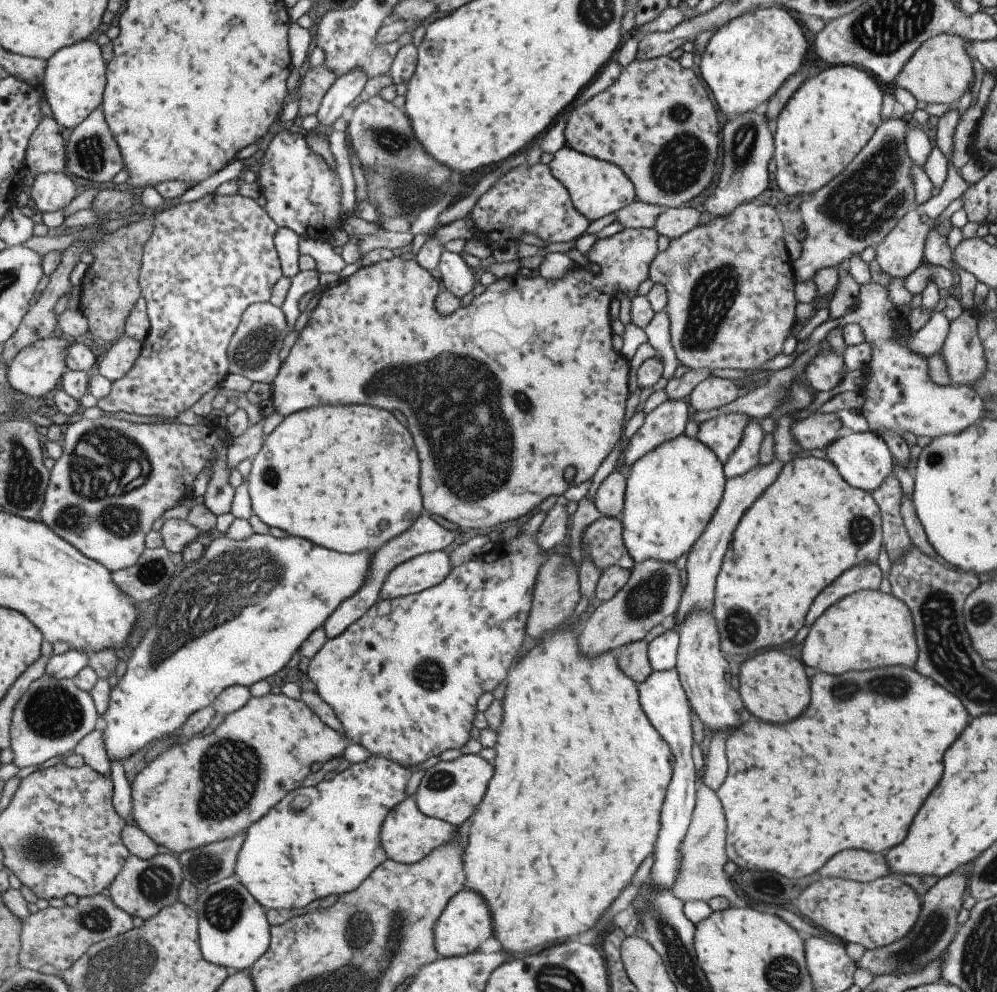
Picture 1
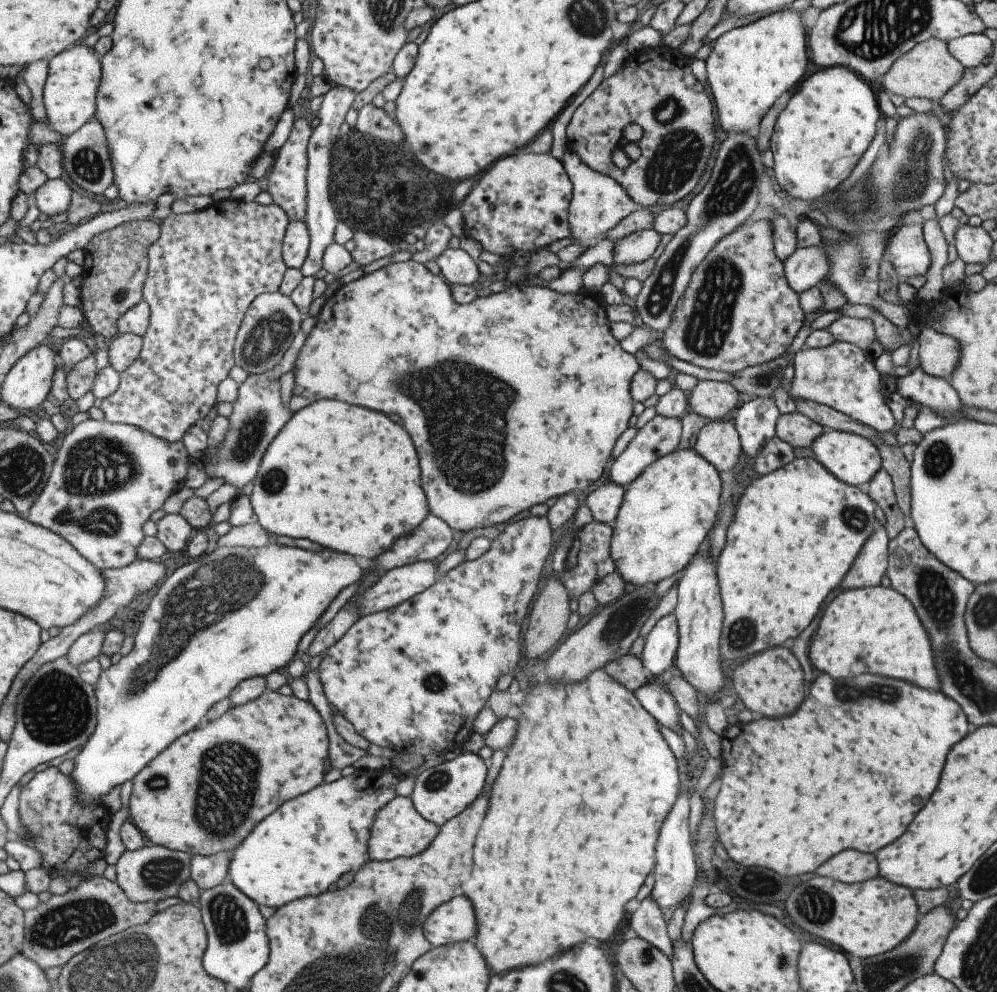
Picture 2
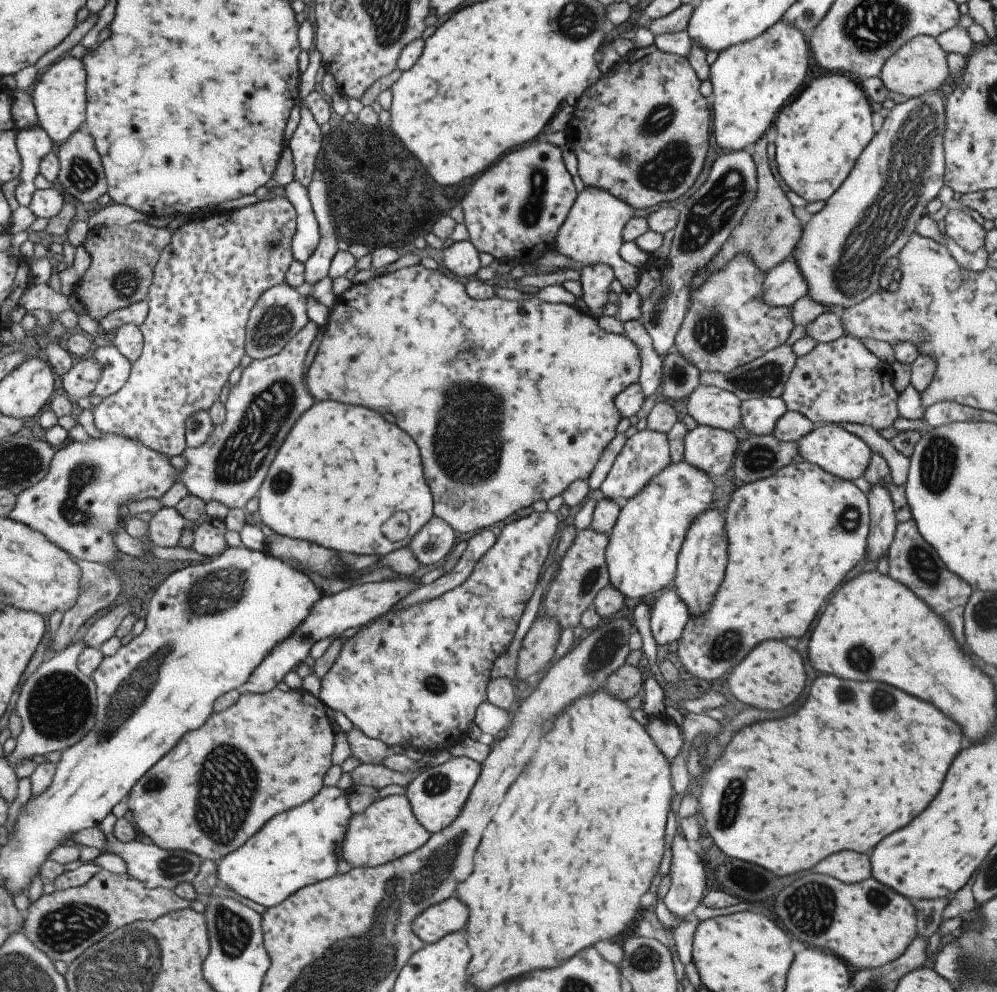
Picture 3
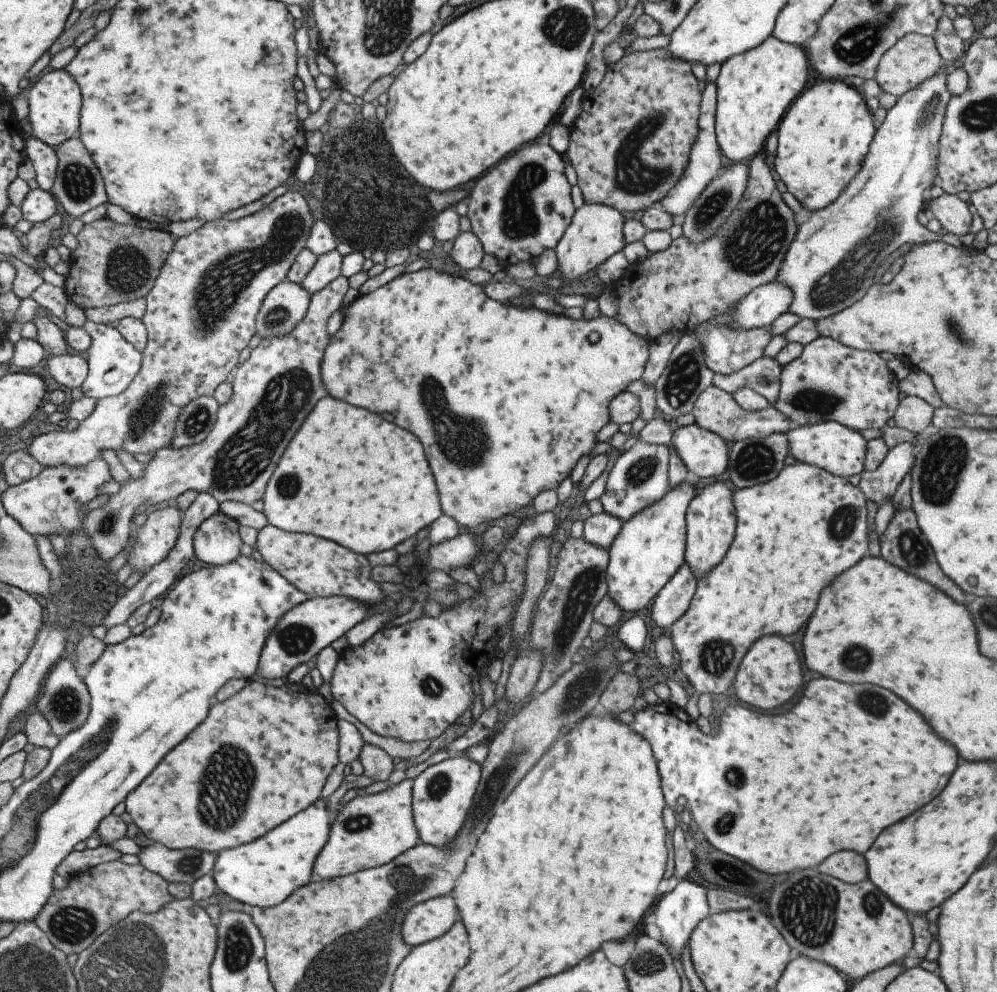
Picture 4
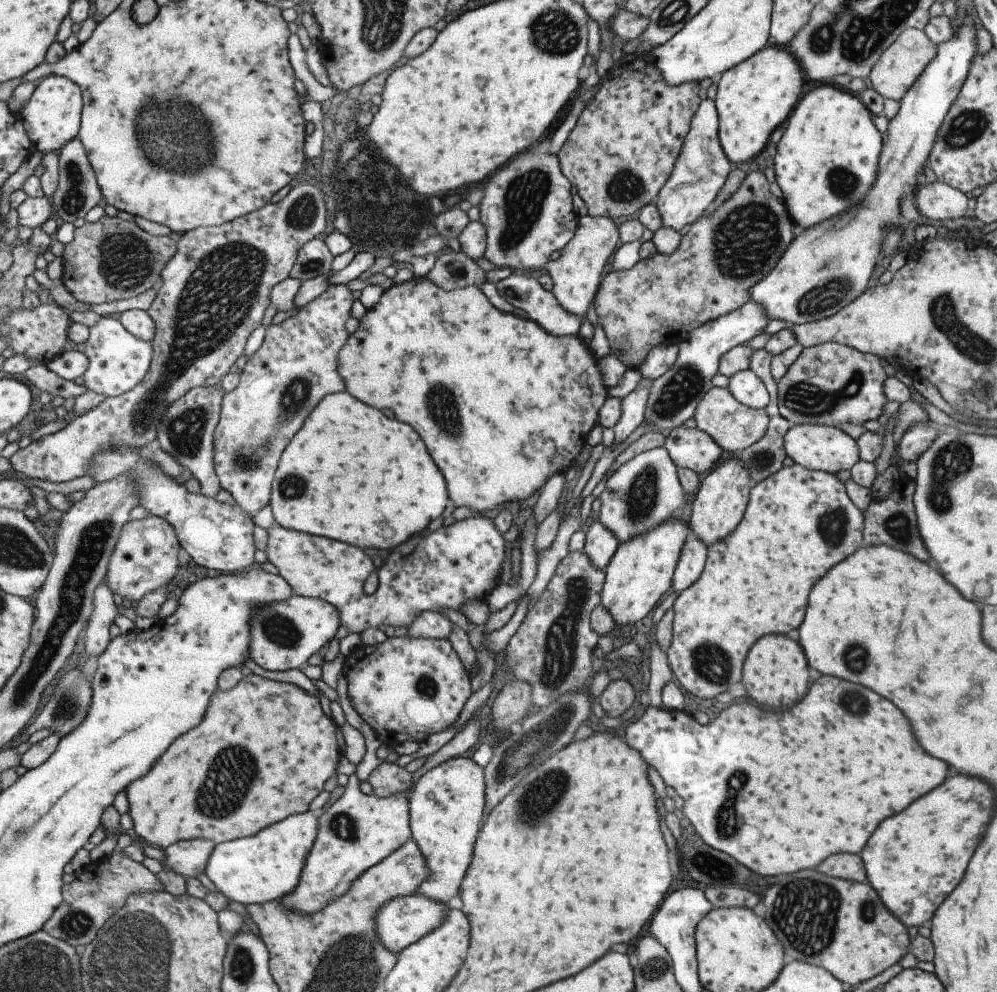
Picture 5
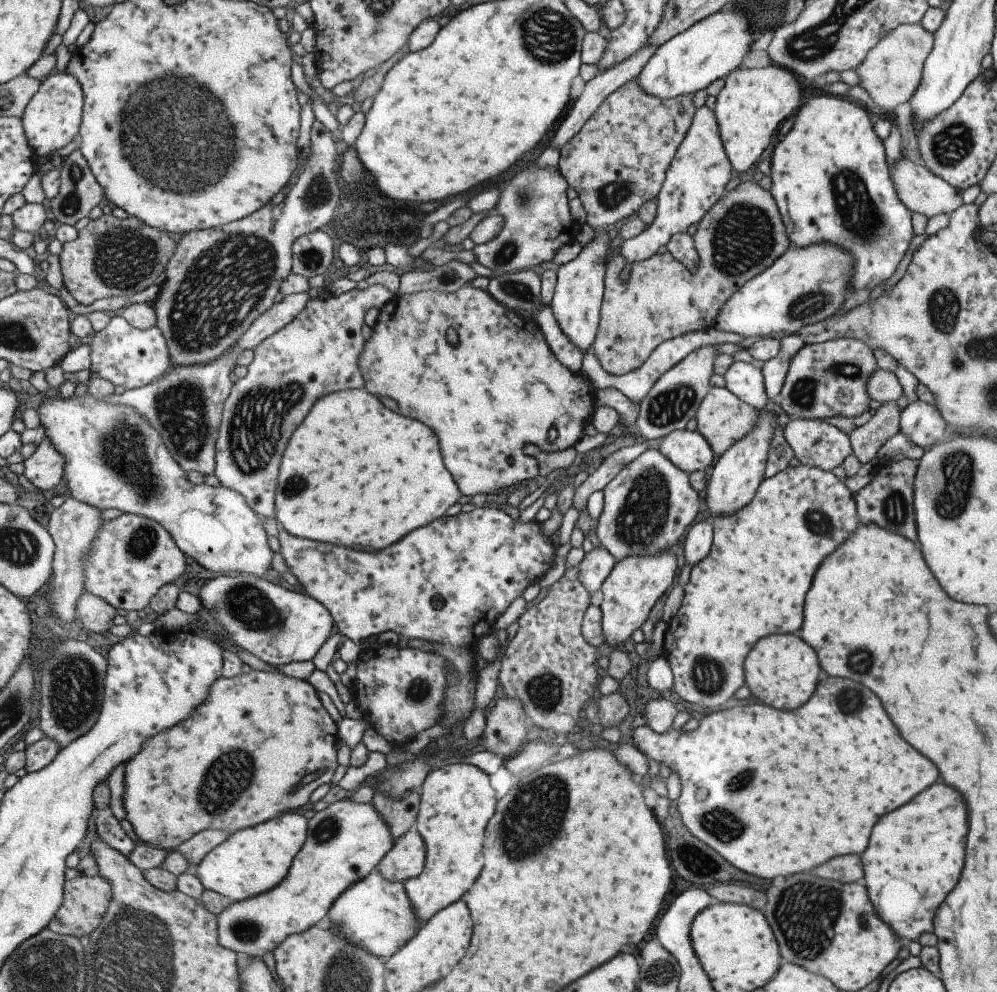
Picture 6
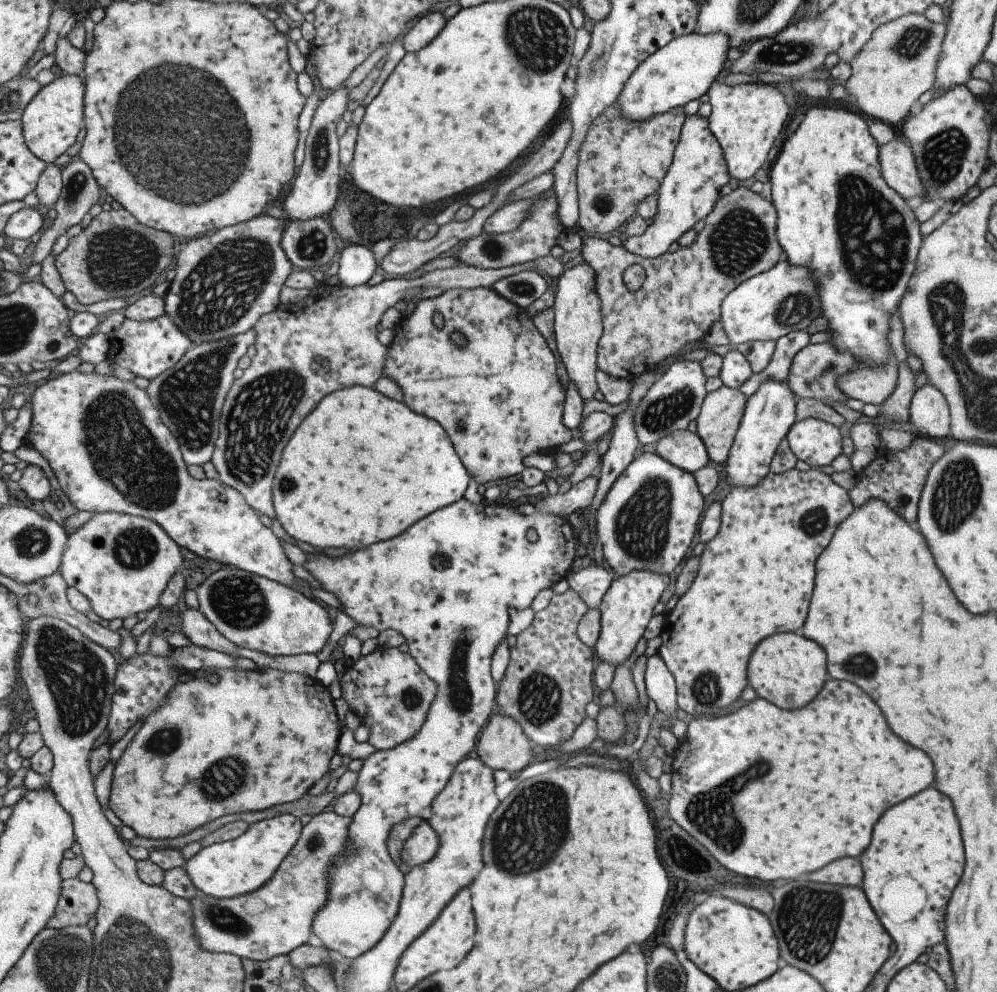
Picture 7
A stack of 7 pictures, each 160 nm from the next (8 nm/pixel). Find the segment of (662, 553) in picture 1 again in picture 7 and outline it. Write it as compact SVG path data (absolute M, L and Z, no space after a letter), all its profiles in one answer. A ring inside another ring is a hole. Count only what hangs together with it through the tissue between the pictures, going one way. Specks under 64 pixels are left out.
M633 570L611 581L598 606L600 629L593 652L600 661L613 664L615 667L619 663L625 663L637 640L642 637L643 630L653 615L653 606L657 604L668 582L668 575L648 570Z

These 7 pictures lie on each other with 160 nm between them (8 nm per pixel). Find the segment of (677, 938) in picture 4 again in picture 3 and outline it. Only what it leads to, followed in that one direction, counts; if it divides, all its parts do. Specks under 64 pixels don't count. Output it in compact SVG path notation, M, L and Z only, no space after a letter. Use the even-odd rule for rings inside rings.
M675 834L671 840L671 866L668 873L668 890L661 894L663 904L669 913L685 919L700 904L704 897L705 870L690 850L690 843Z

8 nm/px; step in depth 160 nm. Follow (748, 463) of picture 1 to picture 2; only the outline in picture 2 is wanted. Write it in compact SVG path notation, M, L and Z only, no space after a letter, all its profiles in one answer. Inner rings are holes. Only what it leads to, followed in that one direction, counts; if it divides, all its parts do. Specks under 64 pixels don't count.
M772 397L744 399L739 403L731 421L738 434L741 455L753 459L761 446L776 436L774 426L779 415Z

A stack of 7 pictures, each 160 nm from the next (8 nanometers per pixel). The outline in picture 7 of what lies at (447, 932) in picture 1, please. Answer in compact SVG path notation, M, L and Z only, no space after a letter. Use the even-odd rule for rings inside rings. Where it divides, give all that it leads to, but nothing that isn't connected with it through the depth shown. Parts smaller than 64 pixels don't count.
M464 499L458 500L453 504L433 511L430 515L423 517L421 520L412 524L406 531L398 534L392 539L370 544L367 548L349 550L348 553L340 557L328 557L325 552L316 550L313 553L305 553L306 561L303 565L307 568L309 576L315 578L319 582L320 588L327 592L331 592L339 606L336 608L339 612L347 614L356 625L365 626L365 628L375 628L379 633L385 629L393 629L400 632L404 636L404 642L408 646L408 653L418 664L418 667L431 679L435 681L436 693L428 708L424 723L421 728L409 739L401 744L394 746L392 749L376 751L362 762L361 768L357 772L356 783L353 790L361 797L359 807L352 815L351 826L348 828L348 838L346 839L346 847L350 850L341 857L336 857L330 870L328 871L328 896L326 904L315 914L315 920L312 921L312 932L321 940L322 946L327 950L335 950L345 958L356 959L359 955L371 950L375 943L385 934L390 927L391 921L395 918L398 911L400 896L404 885L404 874L399 870L394 861L391 860L390 854L385 846L386 838L391 825L397 824L403 819L417 816L423 808L430 807L433 797L442 790L443 785L450 777L451 771L455 764L465 758L470 750L474 750L476 740L481 727L487 722L490 714L495 709L495 695L497 683L490 675L491 657L496 644L505 639L507 630L507 610L514 608L515 610L523 610L529 607L531 600L543 588L552 587L555 582L564 578L571 571L573 559L575 555L575 547L577 537L571 532L571 525L561 516L555 516L549 513L531 513L530 515L521 515L515 512L515 508L503 503L489 503L486 506L481 504L469 504ZM533 528L537 534L535 542L527 541L525 532Z

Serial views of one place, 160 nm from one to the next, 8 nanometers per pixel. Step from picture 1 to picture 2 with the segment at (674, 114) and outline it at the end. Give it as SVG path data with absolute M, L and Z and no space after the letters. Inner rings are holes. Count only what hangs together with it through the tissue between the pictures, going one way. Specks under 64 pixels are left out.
M649 47L637 50L633 54L628 54L623 66L615 74L599 82L597 88L595 88L589 96L586 96L585 100L583 100L583 102L581 102L581 104L579 104L579 106L577 106L572 112L570 121L567 123L565 131L567 150L573 151L583 161L583 164L586 164L589 168L600 173L605 173L607 176L610 176L615 180L616 183L619 183L637 206L647 208L647 206L658 204L659 208L662 208L663 206L670 207L673 202L681 200L683 196L687 196L687 194L693 190L695 184L699 182L699 177L703 174L703 170L705 170L705 164L707 164L709 152L711 152L711 144L713 144L713 140L715 140L715 136L713 135L715 119L713 118L713 106L711 106L711 100L709 100L709 96L705 94L702 84L693 77L689 65L689 60L687 60L679 50L675 51L667 47ZM633 123L638 124L639 128L642 130L641 138L636 142L641 153L639 154L639 157L635 161L629 163L627 167L615 167L611 161L611 152L624 142L621 135L623 128L625 128L627 124Z

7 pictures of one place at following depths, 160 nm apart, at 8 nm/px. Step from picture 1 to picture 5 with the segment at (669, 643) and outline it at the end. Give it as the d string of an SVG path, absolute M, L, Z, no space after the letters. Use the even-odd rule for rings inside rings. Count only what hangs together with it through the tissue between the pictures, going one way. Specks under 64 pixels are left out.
M687 536L685 544L672 572L670 582L672 592L683 592L692 585L701 574L707 547L696 540L695 536Z

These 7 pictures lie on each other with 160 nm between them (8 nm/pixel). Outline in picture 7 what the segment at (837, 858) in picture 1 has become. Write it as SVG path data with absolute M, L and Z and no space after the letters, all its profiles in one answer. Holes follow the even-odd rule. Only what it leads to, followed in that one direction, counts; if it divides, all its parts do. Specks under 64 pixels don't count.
M858 857L835 859L807 874L807 879L814 883L827 883L837 886L860 887L862 868Z

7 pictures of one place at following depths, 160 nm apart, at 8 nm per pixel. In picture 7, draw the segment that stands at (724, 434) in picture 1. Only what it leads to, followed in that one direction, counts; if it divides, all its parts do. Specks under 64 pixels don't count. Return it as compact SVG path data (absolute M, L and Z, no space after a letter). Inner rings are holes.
M686 428L659 439L654 453L689 474L711 463L697 433L691 433Z

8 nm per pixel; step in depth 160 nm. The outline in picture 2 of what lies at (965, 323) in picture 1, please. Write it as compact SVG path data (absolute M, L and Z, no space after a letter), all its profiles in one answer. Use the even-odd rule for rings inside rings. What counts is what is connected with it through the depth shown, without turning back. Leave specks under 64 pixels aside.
M922 328L917 336L919 368L929 376L947 380L959 360L957 340L931 328Z

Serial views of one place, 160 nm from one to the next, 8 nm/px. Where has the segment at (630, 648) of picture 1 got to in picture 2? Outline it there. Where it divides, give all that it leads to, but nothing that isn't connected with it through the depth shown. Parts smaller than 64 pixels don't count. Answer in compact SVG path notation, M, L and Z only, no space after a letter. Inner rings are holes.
M625 653L618 659L607 662L604 669L611 678L619 681L628 691L633 692L646 683L647 675L643 667L640 659Z

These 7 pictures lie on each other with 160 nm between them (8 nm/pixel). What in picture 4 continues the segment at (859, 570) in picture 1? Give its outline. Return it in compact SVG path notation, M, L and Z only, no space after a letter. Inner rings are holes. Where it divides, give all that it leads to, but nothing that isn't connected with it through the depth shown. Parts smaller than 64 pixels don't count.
M909 442L897 444L888 450L877 469L859 472L858 488L865 499L871 500L878 507L893 496L897 485L913 466L915 445Z

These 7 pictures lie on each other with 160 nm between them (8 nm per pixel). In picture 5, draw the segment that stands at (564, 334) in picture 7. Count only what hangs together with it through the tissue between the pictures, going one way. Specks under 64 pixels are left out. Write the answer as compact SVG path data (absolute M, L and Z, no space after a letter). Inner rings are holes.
M585 215L578 217L577 224L571 237L571 240L561 248L559 251L559 257L554 261L547 261L541 268L547 272L552 280L552 293L556 298L556 302L559 308L563 307L566 312L570 312L572 315L577 315L584 319L585 311L588 311L589 302L591 297L596 293L599 288L599 276L601 276L601 270L607 262L607 257L611 256L614 249L617 247L618 239L618 226L608 216L594 217L591 215Z

